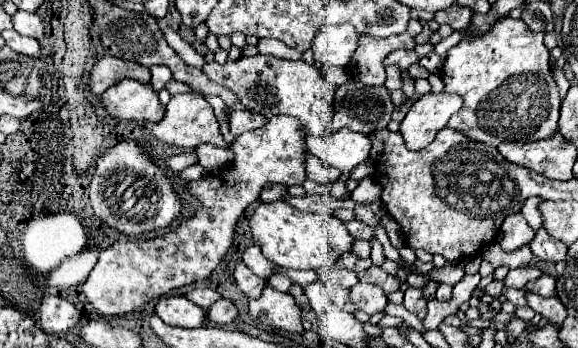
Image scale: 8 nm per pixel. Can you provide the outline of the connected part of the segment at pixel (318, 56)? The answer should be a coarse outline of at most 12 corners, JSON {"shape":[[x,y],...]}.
{"shape":[[323,25],[313,39],[315,61],[345,67],[359,33]]}

